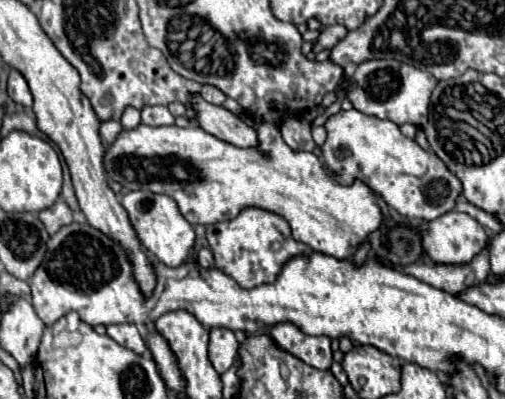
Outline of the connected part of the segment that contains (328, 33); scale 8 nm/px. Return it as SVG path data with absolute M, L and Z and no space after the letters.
M333 24L333 26L323 28L323 32L321 32L321 36L317 38L313 50L319 52L319 50L323 50L323 48L333 48L341 38L345 38L347 32L349 32L349 30L347 30L345 26L341 26L341 24Z

